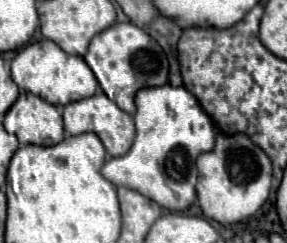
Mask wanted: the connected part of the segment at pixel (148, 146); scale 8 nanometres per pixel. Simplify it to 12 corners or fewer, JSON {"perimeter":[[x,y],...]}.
{"perimeter":[[142,88],[102,176],[168,210],[196,200],[216,132],[186,88]]}

